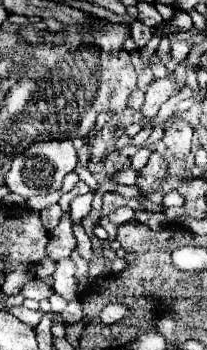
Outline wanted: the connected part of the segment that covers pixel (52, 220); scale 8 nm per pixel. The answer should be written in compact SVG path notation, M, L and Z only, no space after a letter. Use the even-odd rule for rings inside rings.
M54 204L54 206L44 208L44 210L40 212L40 216L42 216L42 220L44 220L44 228L48 228L48 232L50 232L50 230L60 222L62 210L60 210L60 206L58 206L58 204Z

